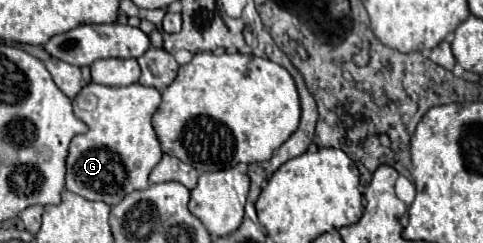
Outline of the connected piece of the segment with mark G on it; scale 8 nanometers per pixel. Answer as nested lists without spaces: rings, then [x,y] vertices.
[[[88,83],[72,101],[74,115],[90,129],[72,139],[66,157],[66,189],[88,199],[118,205],[132,191],[150,185],[148,175],[162,159],[162,149],[152,129],[152,115],[160,107],[160,91],[132,83],[126,87],[108,87]]]

